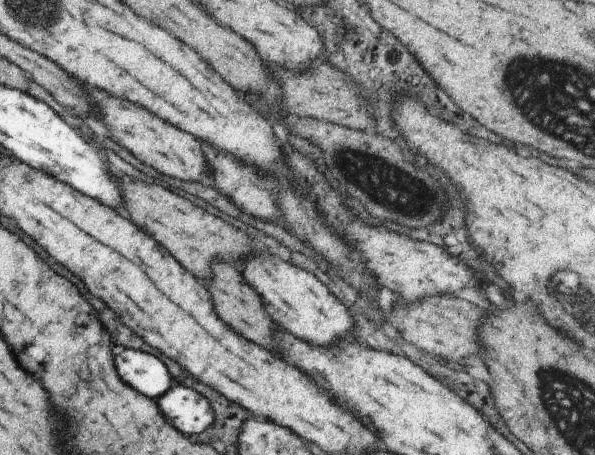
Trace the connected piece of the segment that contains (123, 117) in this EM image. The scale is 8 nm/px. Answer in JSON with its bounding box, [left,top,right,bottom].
[84,86,206,182]

